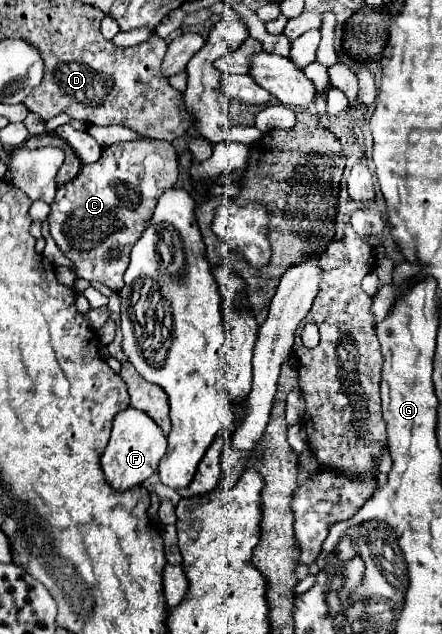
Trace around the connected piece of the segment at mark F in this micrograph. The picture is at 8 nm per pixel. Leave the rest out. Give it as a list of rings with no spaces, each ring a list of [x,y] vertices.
[[[128,407],[114,419],[110,441],[104,453],[100,455],[100,467],[106,475],[108,485],[114,491],[124,493],[132,487],[142,485],[158,469],[158,463],[164,457],[164,453],[166,453],[166,435],[160,431],[160,427],[144,411]]]

